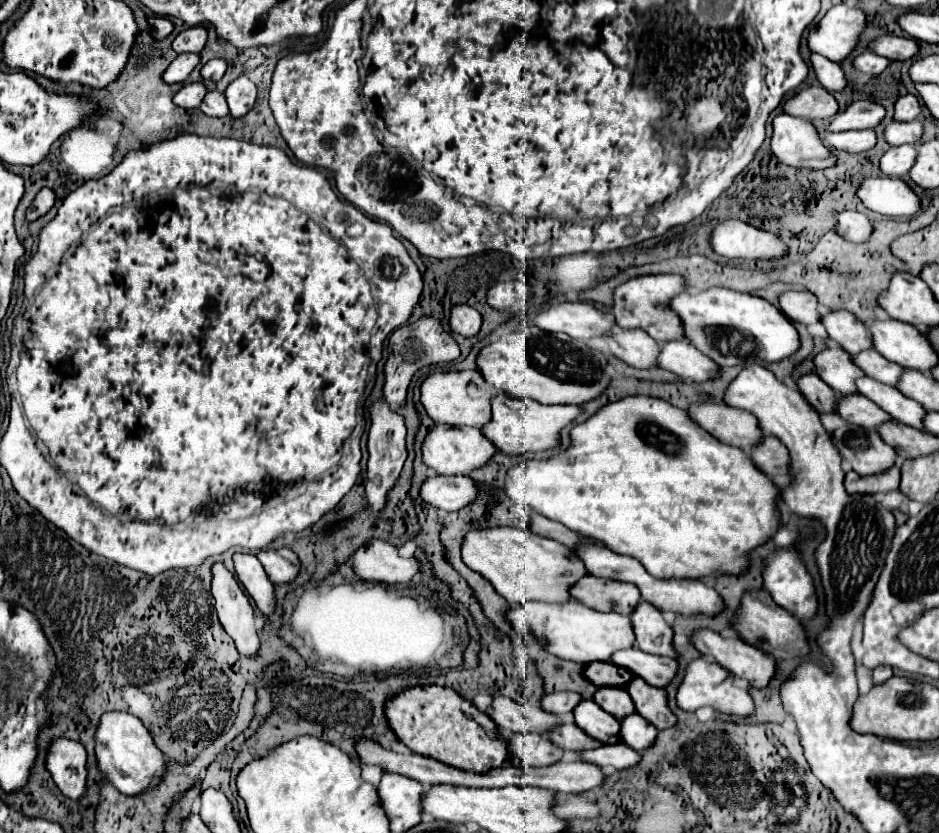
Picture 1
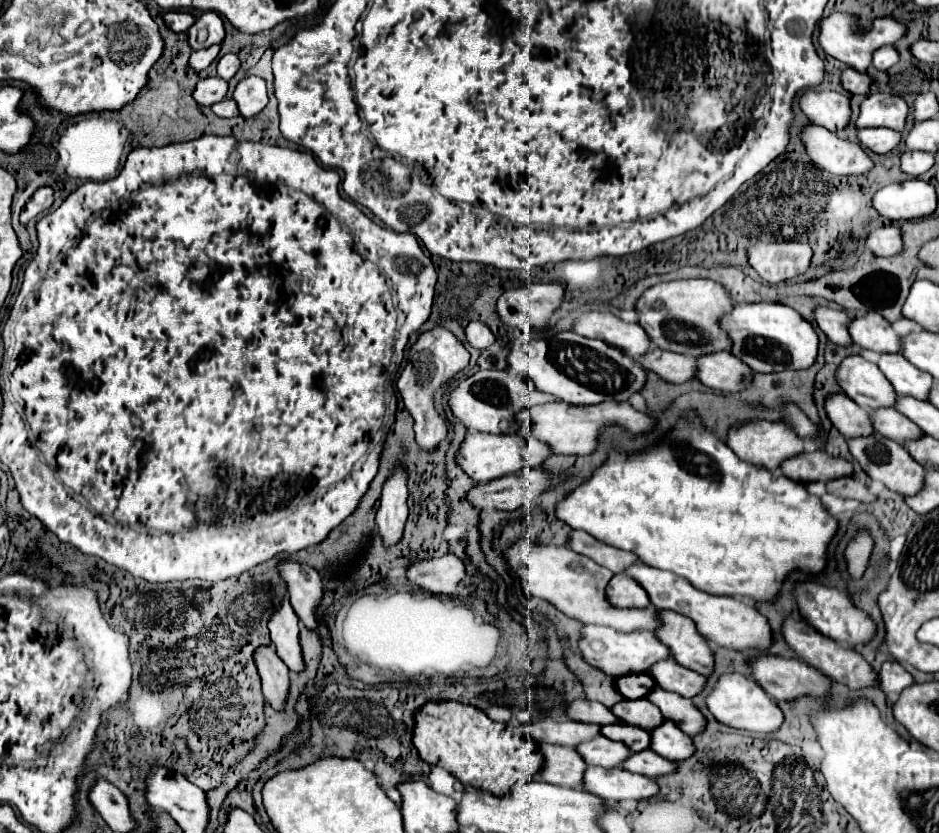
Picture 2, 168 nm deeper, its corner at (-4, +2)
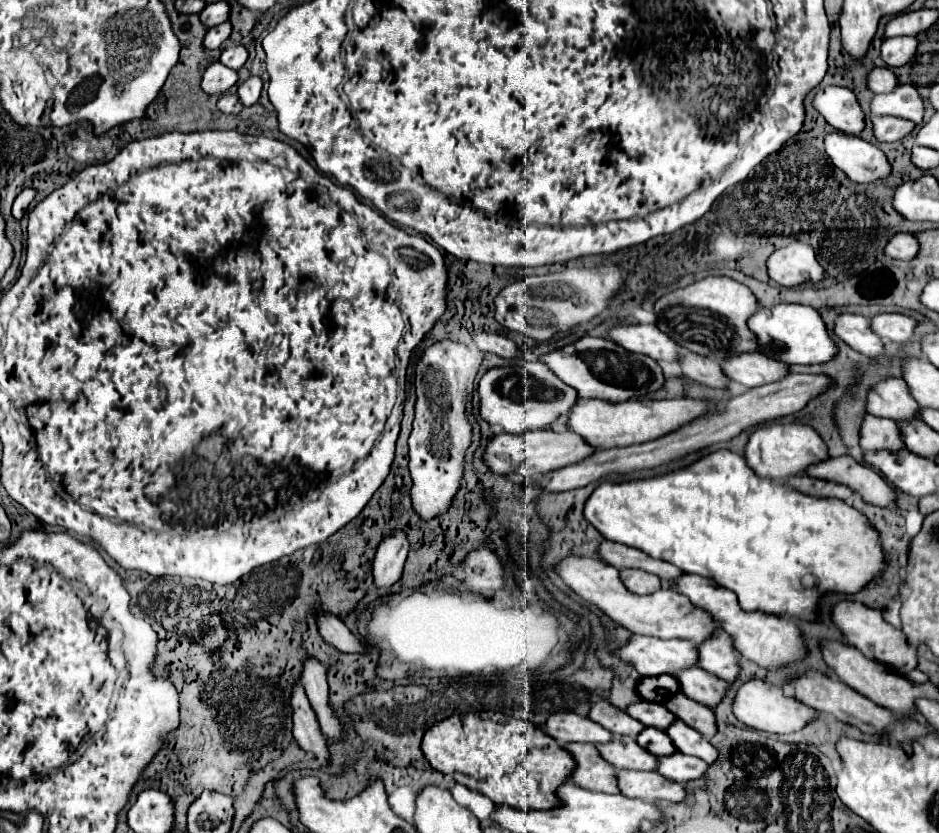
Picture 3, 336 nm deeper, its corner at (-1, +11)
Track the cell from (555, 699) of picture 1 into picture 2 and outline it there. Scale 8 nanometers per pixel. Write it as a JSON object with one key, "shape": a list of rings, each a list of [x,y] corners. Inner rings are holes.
{"shape":[[[574,699],[574,701],[570,701],[568,709],[566,709],[566,715],[570,719],[596,723],[596,725],[620,721],[618,717],[612,715],[612,711],[608,707],[604,707],[604,705],[596,703],[596,701],[590,701],[590,699]]]}

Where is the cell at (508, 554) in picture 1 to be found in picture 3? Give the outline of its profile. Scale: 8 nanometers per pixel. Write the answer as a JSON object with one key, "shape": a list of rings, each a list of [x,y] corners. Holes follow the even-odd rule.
{"shape":[[[569,556],[559,564],[561,578],[585,600],[593,602],[597,608],[601,608],[611,620],[625,626],[633,634],[647,634],[661,640],[691,640],[695,644],[703,644],[713,636],[713,632],[721,632],[721,626],[713,620],[709,612],[703,608],[691,604],[685,600],[683,594],[677,594],[673,590],[659,590],[649,596],[633,594],[625,588],[625,584],[619,578],[619,570],[615,566],[609,566],[601,560],[593,558],[577,558]]]}

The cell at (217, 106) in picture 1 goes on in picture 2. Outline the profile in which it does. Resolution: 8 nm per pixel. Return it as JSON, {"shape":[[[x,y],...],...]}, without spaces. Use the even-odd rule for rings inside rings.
{"shape":[[[222,99],[222,101],[214,103],[212,105],[212,111],[218,117],[236,117],[238,115],[238,107],[236,107],[236,101],[234,99]]]}

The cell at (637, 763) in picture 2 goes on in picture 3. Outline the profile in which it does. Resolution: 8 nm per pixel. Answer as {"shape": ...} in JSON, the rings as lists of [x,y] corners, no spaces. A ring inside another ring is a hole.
{"shape":[[[673,754],[673,756],[663,756],[659,758],[657,764],[657,772],[669,780],[675,782],[691,782],[691,780],[699,780],[705,776],[709,764],[705,764],[701,758],[695,756],[687,756],[687,754]]]}

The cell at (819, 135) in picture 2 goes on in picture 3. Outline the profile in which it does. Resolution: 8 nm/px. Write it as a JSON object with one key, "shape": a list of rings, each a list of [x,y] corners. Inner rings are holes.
{"shape":[[[831,132],[825,138],[825,148],[827,156],[831,156],[831,162],[853,182],[869,184],[891,174],[891,164],[879,146],[869,144],[859,136]]]}

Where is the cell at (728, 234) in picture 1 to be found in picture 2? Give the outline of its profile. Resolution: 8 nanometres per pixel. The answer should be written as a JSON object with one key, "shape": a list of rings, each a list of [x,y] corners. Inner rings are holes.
{"shape":[[[756,241],[748,247],[750,267],[768,283],[802,275],[810,265],[812,249],[796,241]]]}

